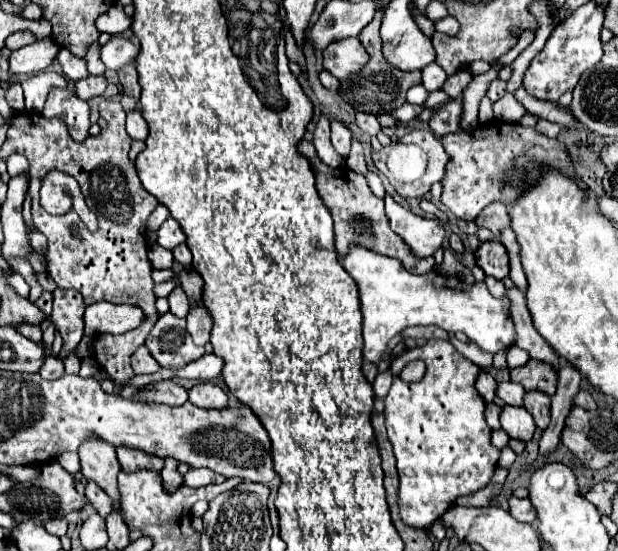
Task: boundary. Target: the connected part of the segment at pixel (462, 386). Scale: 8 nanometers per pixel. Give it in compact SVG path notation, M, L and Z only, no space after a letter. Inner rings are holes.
M431 339L423 347L409 349L391 361L391 369L395 377L385 397L385 425L399 471L399 515L409 527L427 529L439 519L439 515L443 515L443 511L447 511L455 503L457 497L467 497L487 487L501 453L491 443L491 427L485 423L483 415L485 401L475 389L475 381L481 369L463 355L459 355L449 341ZM415 359L423 359L427 363L427 373L417 383L405 383L399 373L409 361Z

